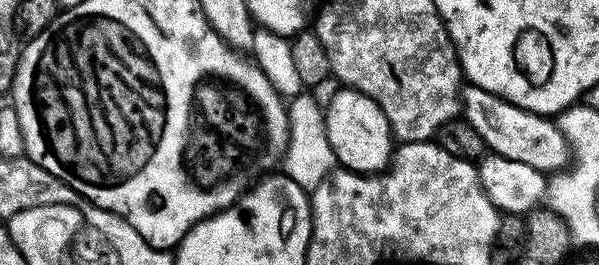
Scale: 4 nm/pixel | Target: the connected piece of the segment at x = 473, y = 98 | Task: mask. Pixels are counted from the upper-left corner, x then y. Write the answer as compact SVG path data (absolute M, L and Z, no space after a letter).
M473 81L464 87L464 118L476 133L486 142L487 148L508 161L520 161L523 165L532 165L532 169L543 173L552 173L563 168L568 161L566 138L560 133L557 122L545 115L525 111L480 89Z

